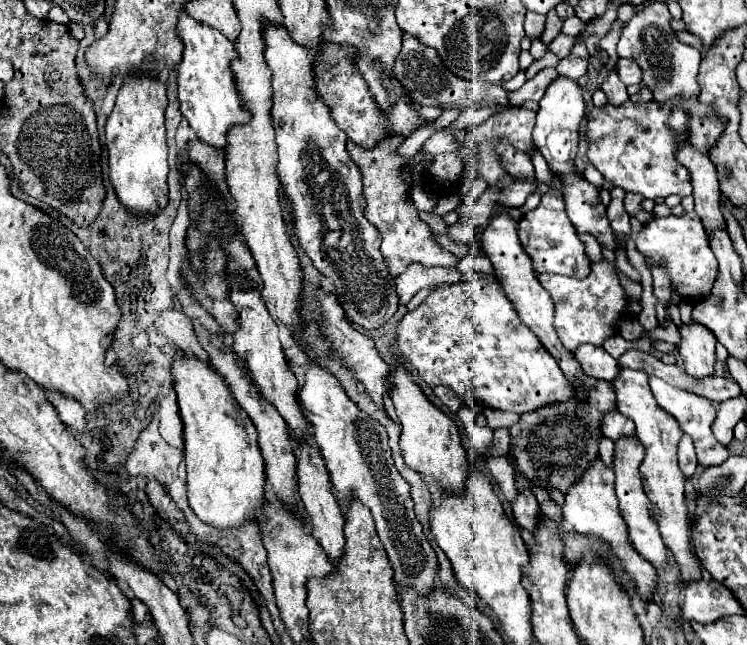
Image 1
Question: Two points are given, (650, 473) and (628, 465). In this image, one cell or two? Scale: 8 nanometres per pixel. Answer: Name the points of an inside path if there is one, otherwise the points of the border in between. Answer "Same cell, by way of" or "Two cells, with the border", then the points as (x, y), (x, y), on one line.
Two cells, with the border (636, 435), (645, 447), (645, 457), (639, 468), (643, 492), (644, 495), (647, 495), (648, 503), (651, 505), (651, 514), (659, 527)

